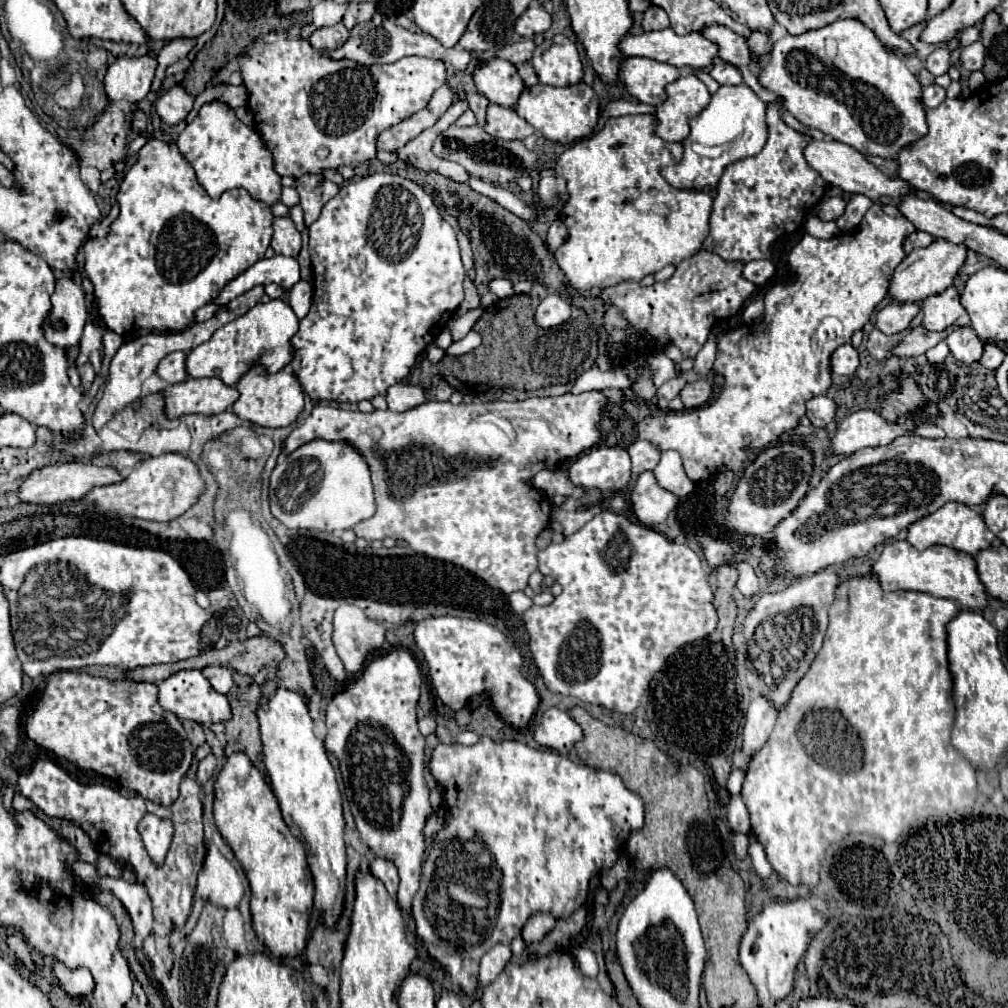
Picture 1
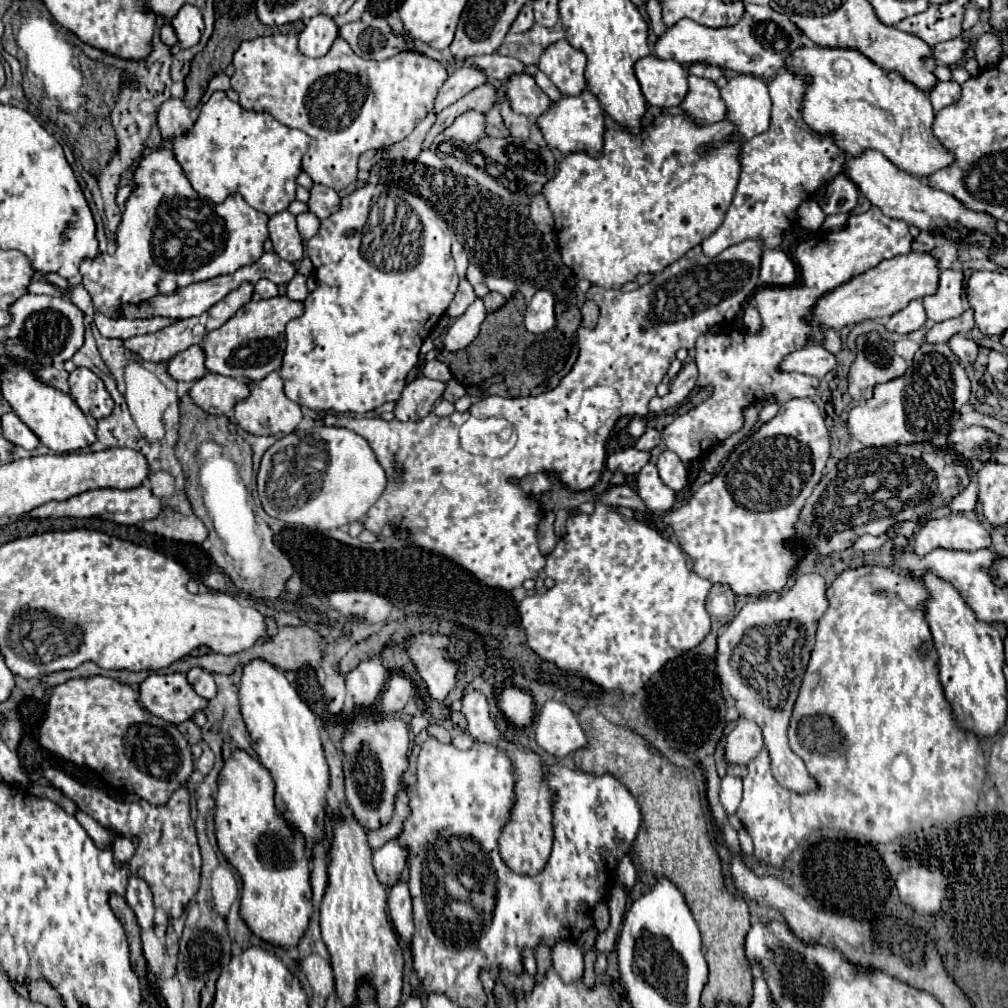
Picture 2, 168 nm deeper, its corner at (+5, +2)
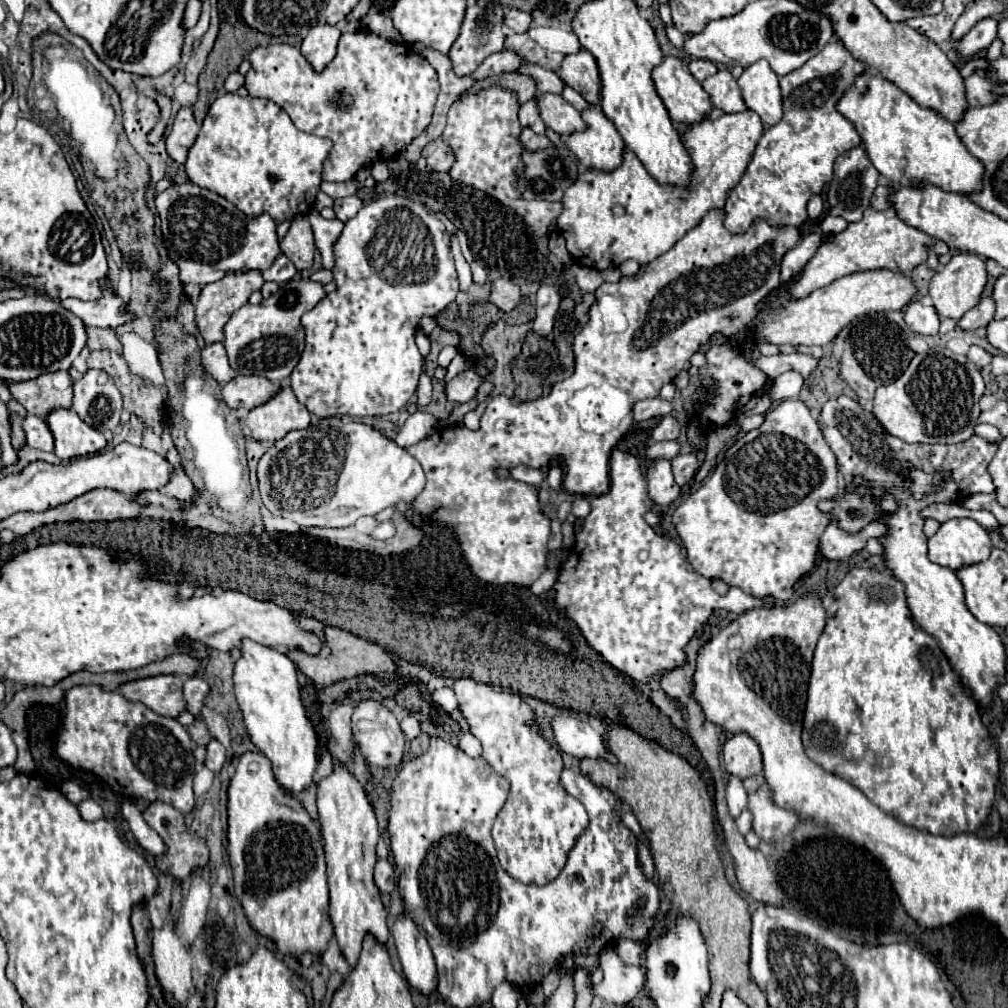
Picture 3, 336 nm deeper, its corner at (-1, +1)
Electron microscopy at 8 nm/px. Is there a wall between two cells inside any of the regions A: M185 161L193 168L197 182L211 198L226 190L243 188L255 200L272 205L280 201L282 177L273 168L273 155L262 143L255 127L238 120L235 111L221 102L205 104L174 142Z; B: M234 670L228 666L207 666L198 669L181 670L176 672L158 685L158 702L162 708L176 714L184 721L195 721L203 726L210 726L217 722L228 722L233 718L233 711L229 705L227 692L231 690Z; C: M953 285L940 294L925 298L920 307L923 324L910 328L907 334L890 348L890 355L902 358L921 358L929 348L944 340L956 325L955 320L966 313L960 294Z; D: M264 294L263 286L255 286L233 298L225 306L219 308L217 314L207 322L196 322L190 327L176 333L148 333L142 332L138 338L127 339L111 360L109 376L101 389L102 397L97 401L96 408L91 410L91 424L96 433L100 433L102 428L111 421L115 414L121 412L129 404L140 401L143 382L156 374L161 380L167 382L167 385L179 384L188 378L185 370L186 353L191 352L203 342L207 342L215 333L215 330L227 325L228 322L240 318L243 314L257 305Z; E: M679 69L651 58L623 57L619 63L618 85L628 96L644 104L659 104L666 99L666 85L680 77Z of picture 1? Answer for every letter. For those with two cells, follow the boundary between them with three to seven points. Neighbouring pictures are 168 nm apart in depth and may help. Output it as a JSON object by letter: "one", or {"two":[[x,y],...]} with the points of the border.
{"A":"one","B":{"two":[[202,670],[202,674],[210,685],[225,695]]},"C":{"two":[[922,324],[930,331],[942,331],[953,325]]},"D":{"two":[[186,352],[177,350],[167,353],[157,363],[154,373]]},"E":"one"}

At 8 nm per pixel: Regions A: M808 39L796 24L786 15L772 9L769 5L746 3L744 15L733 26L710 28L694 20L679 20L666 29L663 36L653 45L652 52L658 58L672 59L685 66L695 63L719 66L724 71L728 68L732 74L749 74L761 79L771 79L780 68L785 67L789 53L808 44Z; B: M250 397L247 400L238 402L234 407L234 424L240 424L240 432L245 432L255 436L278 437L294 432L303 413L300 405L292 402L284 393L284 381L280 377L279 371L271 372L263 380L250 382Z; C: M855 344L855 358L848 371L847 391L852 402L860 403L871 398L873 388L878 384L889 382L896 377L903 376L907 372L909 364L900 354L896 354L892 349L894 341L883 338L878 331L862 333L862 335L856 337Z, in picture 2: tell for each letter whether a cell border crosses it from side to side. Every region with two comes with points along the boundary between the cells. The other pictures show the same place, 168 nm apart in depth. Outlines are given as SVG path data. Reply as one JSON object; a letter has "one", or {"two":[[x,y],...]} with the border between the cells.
{"A":"one","B":"one","C":"one"}

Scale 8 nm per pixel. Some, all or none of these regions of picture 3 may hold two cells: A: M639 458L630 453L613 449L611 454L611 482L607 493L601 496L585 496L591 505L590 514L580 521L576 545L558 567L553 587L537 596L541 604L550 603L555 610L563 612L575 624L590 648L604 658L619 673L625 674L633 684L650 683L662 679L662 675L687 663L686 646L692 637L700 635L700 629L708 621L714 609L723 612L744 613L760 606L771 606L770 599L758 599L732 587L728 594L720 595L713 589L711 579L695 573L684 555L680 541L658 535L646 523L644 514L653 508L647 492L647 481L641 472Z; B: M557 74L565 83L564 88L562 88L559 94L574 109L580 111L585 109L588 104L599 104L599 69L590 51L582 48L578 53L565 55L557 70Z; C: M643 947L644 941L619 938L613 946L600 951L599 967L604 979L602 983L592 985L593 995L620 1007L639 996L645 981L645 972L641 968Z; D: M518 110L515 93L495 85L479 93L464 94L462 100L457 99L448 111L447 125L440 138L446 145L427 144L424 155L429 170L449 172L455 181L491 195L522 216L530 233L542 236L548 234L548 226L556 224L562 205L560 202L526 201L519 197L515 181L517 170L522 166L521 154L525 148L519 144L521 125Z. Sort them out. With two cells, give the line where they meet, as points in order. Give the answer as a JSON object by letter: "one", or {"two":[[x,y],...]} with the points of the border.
{"A":"one","B":{"two":[[565,85],[571,86],[588,103]]},"C":{"two":[[613,946],[615,952],[625,962],[640,966]]},"D":{"two":[[446,143],[454,154],[454,161],[448,169],[449,171]]}}

